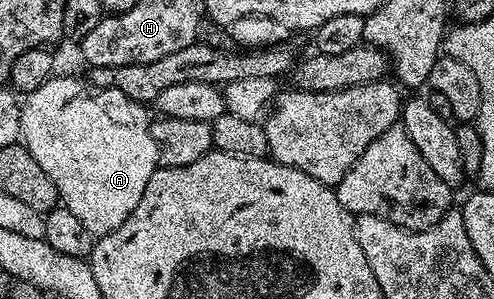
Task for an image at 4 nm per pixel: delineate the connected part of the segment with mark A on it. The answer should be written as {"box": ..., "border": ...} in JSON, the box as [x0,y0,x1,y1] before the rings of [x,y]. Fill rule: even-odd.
{"box":[20,75,159,238],"border":[[[60,75],[50,77],[47,83],[43,83],[43,87],[39,87],[34,93],[28,94],[24,98],[21,107],[20,140],[23,142],[25,150],[31,155],[31,159],[35,159],[35,163],[39,163],[39,167],[43,167],[43,171],[47,171],[47,179],[51,179],[51,183],[55,183],[60,204],[69,209],[71,215],[76,215],[83,223],[83,227],[87,227],[87,231],[93,233],[94,238],[115,231],[115,227],[119,227],[119,223],[123,223],[123,219],[127,219],[127,215],[131,215],[131,211],[135,211],[135,206],[147,188],[147,182],[151,179],[153,172],[159,168],[155,139],[151,139],[149,130],[151,116],[149,117],[149,113],[145,109],[148,108],[142,102],[127,99],[127,95],[123,95],[123,91],[96,89],[95,86],[89,84],[88,80],[81,78],[80,81],[77,77],[60,77]]]}

